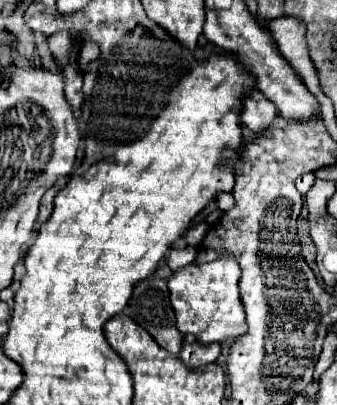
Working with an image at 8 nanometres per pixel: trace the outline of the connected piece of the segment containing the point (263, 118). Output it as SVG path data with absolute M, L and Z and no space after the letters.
M251 88L251 94L243 98L241 124L259 134L267 130L267 126L275 120L275 116L277 116L275 104L271 104L271 100L267 100L263 92L259 92L257 88Z

